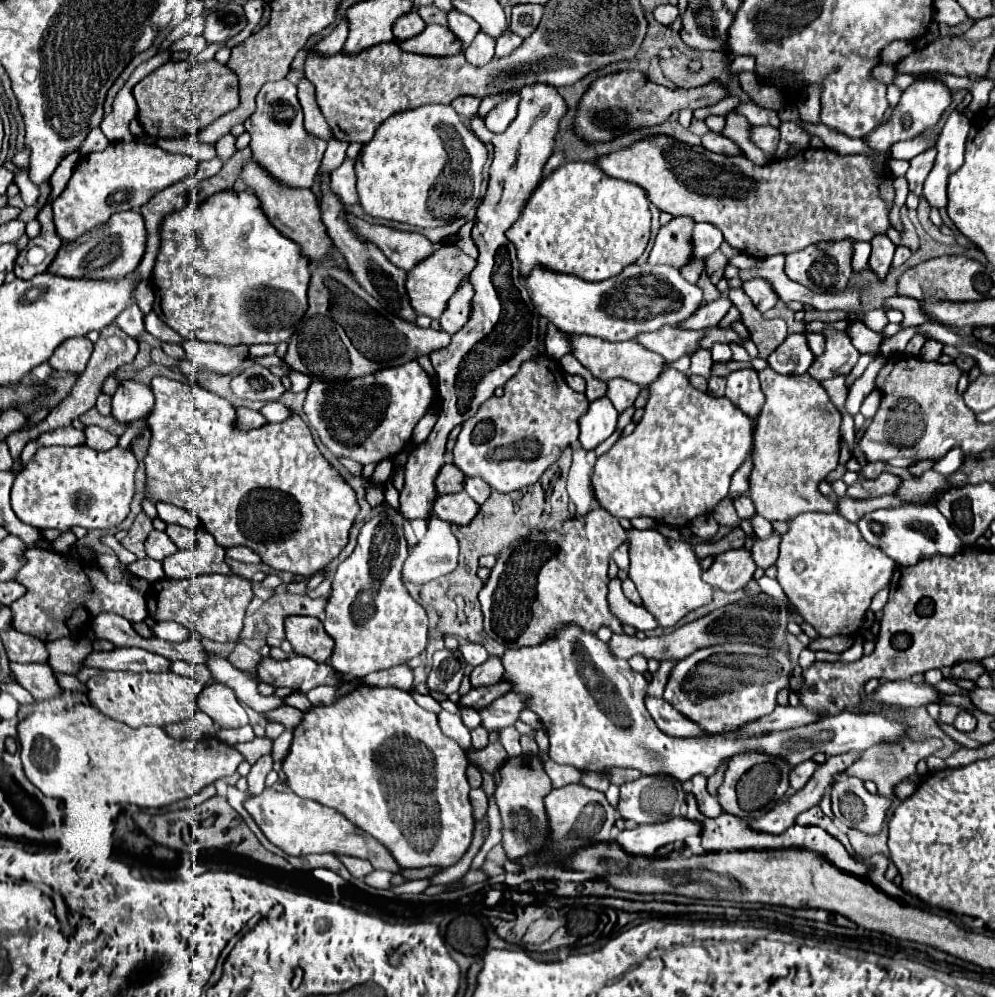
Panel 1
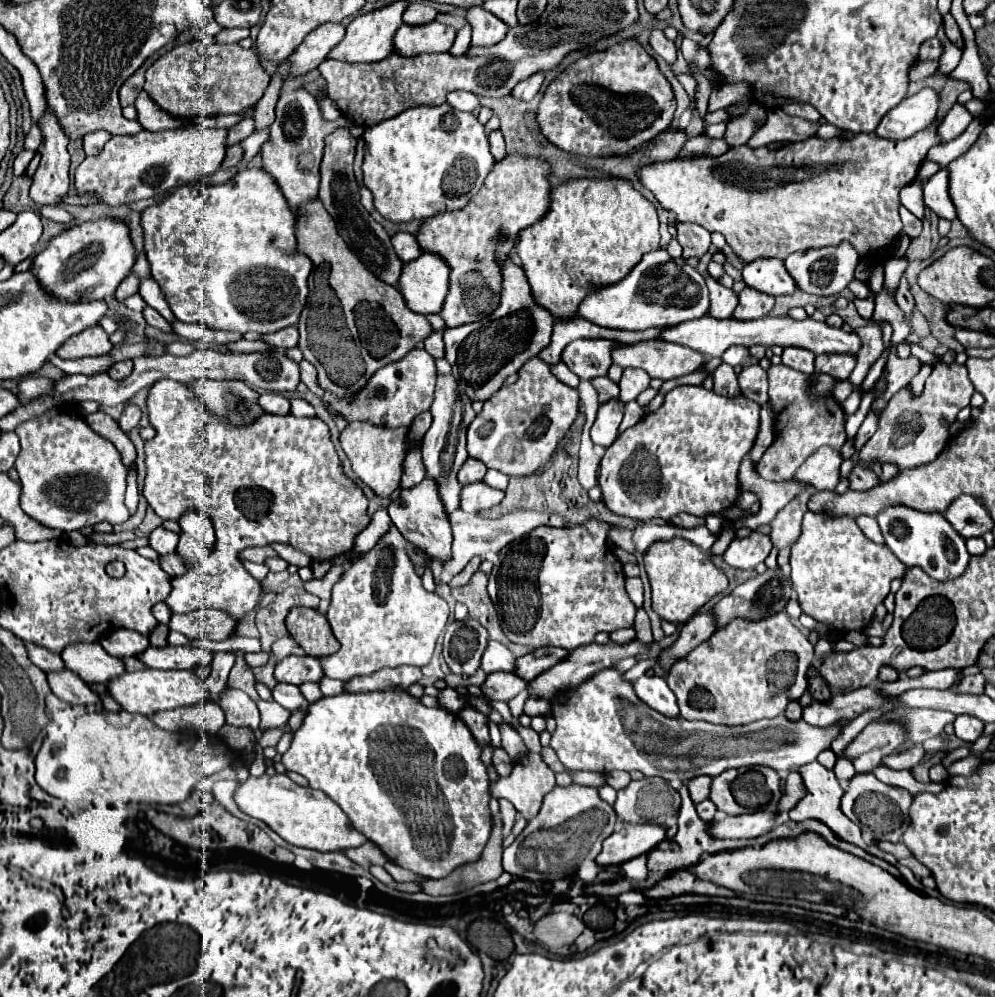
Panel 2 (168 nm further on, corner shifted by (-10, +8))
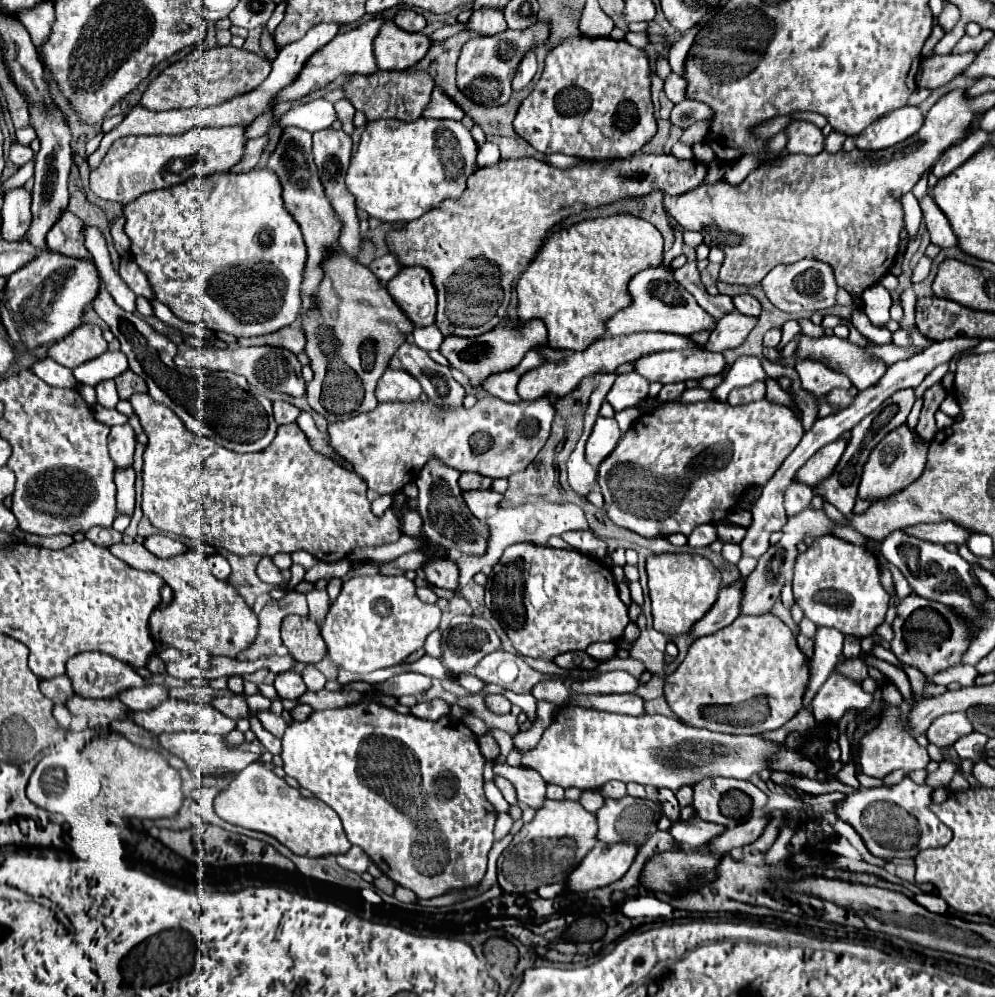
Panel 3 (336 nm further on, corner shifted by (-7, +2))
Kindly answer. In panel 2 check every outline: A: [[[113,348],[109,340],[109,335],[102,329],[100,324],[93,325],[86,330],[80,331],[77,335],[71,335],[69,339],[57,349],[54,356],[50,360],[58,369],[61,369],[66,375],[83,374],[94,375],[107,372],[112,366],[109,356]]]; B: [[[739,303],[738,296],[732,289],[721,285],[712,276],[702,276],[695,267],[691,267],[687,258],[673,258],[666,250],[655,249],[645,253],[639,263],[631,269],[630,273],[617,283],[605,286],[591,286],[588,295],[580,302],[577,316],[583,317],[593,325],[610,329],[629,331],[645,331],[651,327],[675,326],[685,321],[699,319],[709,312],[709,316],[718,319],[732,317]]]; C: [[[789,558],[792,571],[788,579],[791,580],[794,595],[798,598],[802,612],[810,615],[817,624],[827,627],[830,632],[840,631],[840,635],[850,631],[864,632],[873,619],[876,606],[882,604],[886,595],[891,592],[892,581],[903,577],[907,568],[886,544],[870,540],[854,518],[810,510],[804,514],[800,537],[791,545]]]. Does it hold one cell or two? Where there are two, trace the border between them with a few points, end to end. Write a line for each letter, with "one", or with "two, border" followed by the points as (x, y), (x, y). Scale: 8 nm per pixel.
A: two, border (55, 354), (67, 359), (108, 354)
B: two, border (705, 276), (704, 279), (708, 289), (709, 311)
C: one

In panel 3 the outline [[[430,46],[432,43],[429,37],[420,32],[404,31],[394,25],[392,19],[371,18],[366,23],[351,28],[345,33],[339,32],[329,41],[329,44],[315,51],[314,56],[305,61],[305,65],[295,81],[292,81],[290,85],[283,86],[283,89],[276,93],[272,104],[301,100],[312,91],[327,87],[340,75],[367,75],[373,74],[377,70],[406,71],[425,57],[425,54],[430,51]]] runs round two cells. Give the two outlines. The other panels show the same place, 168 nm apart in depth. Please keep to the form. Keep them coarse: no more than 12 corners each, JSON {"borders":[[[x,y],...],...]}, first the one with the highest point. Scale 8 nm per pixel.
{"borders":[[[386,18],[339,32],[272,104],[301,100],[340,75],[375,73]],[[386,19],[373,40],[378,70],[406,71],[425,57],[426,35]]]}

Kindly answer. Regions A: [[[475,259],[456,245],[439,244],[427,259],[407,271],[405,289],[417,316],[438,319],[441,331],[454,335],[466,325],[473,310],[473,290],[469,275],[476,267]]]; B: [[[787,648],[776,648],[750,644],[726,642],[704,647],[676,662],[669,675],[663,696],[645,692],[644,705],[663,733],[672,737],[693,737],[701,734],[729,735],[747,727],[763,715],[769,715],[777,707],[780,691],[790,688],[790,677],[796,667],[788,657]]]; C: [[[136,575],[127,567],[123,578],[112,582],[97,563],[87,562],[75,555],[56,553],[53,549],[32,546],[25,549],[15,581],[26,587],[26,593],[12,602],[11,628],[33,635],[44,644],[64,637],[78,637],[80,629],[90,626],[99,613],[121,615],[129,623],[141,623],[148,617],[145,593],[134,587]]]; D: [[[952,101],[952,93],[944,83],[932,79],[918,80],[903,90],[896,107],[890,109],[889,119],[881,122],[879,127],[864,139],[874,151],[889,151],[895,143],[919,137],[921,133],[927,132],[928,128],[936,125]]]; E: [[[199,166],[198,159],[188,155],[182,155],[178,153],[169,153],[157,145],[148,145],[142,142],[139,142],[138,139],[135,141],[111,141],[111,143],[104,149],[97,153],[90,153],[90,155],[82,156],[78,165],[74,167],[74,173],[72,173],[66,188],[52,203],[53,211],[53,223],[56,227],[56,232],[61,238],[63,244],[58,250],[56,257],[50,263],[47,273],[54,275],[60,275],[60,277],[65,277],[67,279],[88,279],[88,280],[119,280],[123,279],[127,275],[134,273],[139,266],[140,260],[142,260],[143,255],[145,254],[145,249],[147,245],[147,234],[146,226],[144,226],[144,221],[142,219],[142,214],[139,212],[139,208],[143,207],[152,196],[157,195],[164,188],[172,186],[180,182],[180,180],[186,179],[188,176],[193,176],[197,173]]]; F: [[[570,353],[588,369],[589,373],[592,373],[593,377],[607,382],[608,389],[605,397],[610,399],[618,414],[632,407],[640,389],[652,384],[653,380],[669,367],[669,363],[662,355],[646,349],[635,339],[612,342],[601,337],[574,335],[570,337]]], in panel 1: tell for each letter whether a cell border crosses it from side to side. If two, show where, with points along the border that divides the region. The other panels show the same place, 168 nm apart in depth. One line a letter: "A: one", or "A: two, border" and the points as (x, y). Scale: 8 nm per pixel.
A: two, border (468, 278), (466, 277), (455, 289), (447, 301), (445, 309), (439, 315), (439, 320)
B: two, border (663, 696), (673, 708), (686, 718), (689, 718), (705, 733)
C: one
D: one
E: two, border (138, 210), (130, 209), (114, 213), (102, 224), (89, 229), (80, 237), (63, 243)
F: two, border (607, 382), (614, 377), (622, 377), (635, 382), (641, 387)

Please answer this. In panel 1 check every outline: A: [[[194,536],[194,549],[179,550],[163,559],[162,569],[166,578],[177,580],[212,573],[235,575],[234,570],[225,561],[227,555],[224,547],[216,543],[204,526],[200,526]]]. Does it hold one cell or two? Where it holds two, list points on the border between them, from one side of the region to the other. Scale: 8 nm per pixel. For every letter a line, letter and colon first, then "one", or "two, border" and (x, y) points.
A: one

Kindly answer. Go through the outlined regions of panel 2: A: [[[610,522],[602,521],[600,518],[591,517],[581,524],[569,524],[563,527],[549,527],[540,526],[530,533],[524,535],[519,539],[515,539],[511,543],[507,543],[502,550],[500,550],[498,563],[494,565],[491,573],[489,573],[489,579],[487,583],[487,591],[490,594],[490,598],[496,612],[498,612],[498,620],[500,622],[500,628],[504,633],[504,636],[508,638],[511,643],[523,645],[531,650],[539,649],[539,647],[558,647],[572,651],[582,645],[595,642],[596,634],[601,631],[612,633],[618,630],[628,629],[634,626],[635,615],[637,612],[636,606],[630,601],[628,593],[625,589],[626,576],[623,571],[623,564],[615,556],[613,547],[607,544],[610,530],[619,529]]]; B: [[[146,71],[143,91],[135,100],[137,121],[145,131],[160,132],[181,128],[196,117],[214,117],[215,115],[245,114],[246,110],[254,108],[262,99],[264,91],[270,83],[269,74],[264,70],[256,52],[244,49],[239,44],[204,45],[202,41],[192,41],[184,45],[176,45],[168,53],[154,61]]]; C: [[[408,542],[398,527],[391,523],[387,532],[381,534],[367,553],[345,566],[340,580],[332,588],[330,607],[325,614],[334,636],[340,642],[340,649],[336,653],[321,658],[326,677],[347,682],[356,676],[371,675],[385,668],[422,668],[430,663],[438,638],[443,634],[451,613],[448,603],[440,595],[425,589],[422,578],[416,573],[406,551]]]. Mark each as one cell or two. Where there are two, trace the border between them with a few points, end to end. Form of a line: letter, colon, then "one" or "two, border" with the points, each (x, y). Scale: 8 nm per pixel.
A: one
B: two, border (143, 91), (167, 113), (175, 118), (184, 118), (188, 121)
C: one

